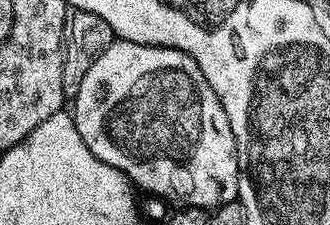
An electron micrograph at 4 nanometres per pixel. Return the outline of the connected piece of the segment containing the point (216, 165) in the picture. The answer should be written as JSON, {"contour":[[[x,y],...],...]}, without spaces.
{"contour":[[[118,39],[110,43],[108,49],[104,49],[104,53],[96,57],[96,61],[92,61],[92,69],[88,69],[84,81],[80,81],[80,89],[77,95],[73,96],[72,103],[74,103],[74,107],[72,106],[74,124],[84,145],[88,145],[90,152],[100,157],[100,161],[123,171],[135,188],[142,190],[143,187],[144,190],[151,191],[154,195],[163,195],[166,199],[179,199],[177,202],[187,207],[213,209],[238,199],[238,154],[232,125],[212,85],[208,85],[204,73],[200,73],[200,65],[196,65],[196,61],[192,61],[192,57],[188,57],[183,51],[178,51],[175,47],[149,47],[143,43],[129,43],[127,39]]]}

